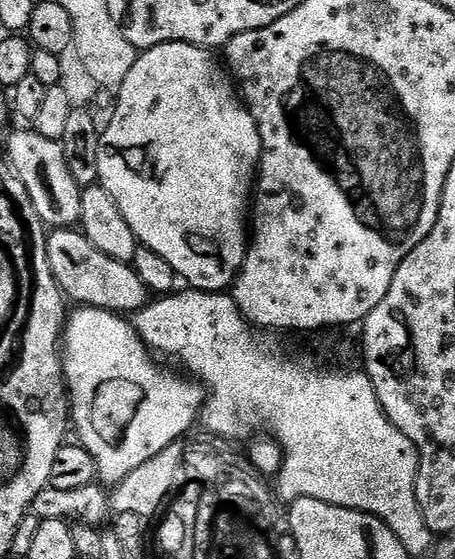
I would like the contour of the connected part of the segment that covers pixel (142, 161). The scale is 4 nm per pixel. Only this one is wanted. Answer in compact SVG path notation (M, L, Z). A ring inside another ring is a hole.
M167 42L161 46L155 46L143 51L137 57L134 68L130 68L130 76L120 85L116 98L116 111L108 122L108 127L103 127L100 135L100 147L98 148L98 185L110 194L110 200L118 206L122 212L126 224L134 230L139 245L150 248L174 268L177 279L184 278L189 287L194 290L210 290L224 292L236 281L236 275L240 273L244 258L248 254L250 241L250 199L254 194L254 183L258 177L260 165L260 133L254 116L244 105L233 79L226 73L225 67L220 66L211 58L209 51L203 46L191 46L188 42Z

